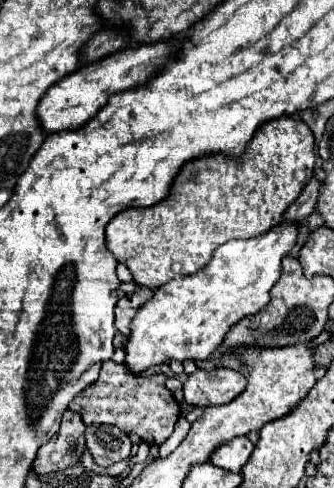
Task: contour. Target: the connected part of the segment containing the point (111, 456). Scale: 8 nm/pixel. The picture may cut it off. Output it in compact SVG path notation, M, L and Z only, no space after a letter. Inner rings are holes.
M91 424L85 430L85 444L99 466L111 466L119 460L129 458L131 440L119 428L109 424Z

